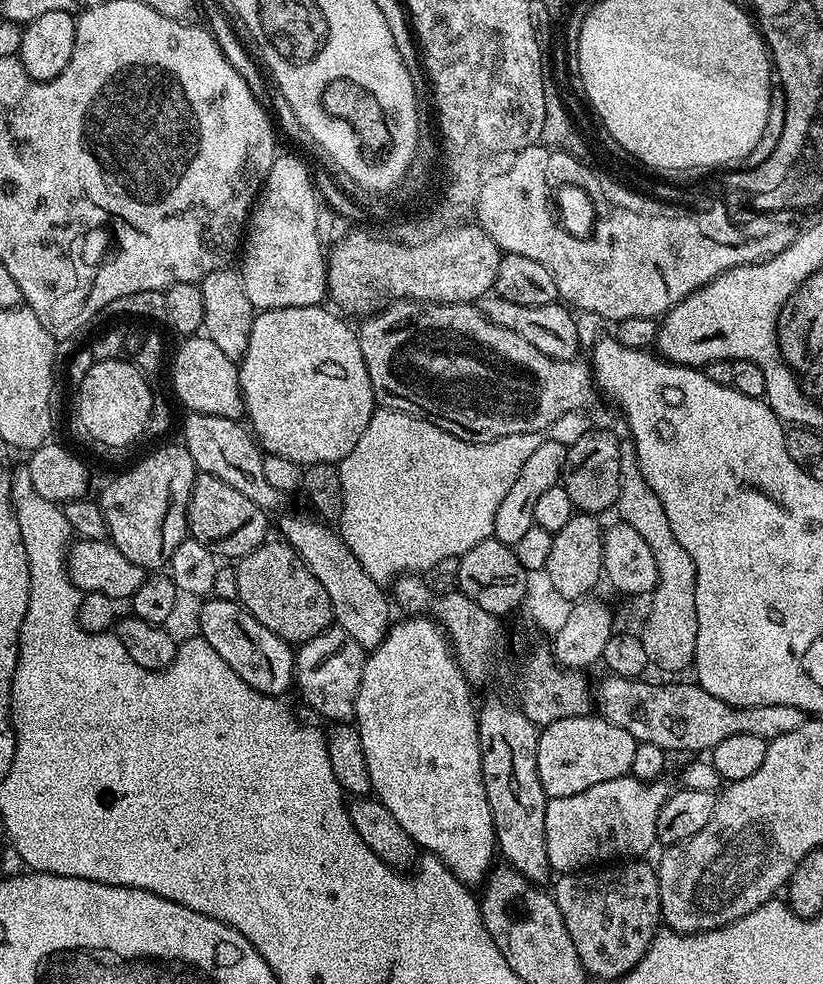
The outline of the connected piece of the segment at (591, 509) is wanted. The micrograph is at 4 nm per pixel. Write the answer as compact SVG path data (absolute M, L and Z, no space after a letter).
M591 430L584 437L578 438L578 442L568 445L566 462L562 473L562 483L566 494L570 494L570 502L573 509L580 514L601 514L609 507L615 505L620 497L620 440L612 432L598 432Z

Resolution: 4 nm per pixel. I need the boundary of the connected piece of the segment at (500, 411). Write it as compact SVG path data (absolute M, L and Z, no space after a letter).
M397 300L395 304L389 304L387 308L367 317L361 324L364 325L359 325L358 335L362 346L362 358L366 362L366 370L370 374L370 386L376 395L377 405L422 418L471 444L485 444L510 434L547 433L550 425L557 422L562 415L568 411L588 410L595 402L596 396L598 397L592 369L585 361L583 364L580 358L555 360L542 354L542 350L534 350L534 346L530 346L530 342L526 342L526 338L522 338L520 333L506 330L502 326L490 322L479 307L472 304L429 304L415 300Z

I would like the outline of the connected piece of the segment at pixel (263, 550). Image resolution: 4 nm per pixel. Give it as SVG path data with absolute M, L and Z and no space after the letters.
M265 542L249 554L239 557L235 565L238 578L239 603L266 630L274 630L293 646L306 643L310 638L333 627L332 607L322 582L310 574L310 570L286 542Z

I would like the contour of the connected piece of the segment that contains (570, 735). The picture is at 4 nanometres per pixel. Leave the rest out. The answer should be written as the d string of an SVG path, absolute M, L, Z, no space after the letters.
M599 714L562 718L539 729L538 778L549 798L560 799L582 794L598 782L627 776L634 762L637 741L622 726L614 726Z

